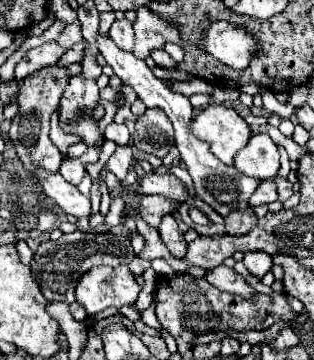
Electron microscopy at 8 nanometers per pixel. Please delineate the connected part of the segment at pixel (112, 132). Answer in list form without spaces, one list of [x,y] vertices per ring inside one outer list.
[[[112,122],[106,132],[104,132],[106,140],[114,140],[118,146],[128,146],[128,128],[124,124],[116,124]]]

